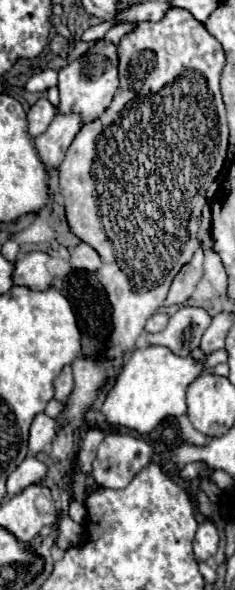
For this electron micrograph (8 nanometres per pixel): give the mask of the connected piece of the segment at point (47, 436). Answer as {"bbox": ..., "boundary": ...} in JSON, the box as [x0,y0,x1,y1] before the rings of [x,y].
{"bbox":[28,413,58,455],"boundary":[[[38,413],[30,427],[30,441],[28,441],[30,451],[34,455],[44,451],[44,447],[48,447],[56,437],[56,429],[58,429],[58,423],[54,419],[50,419],[46,413]]]}

